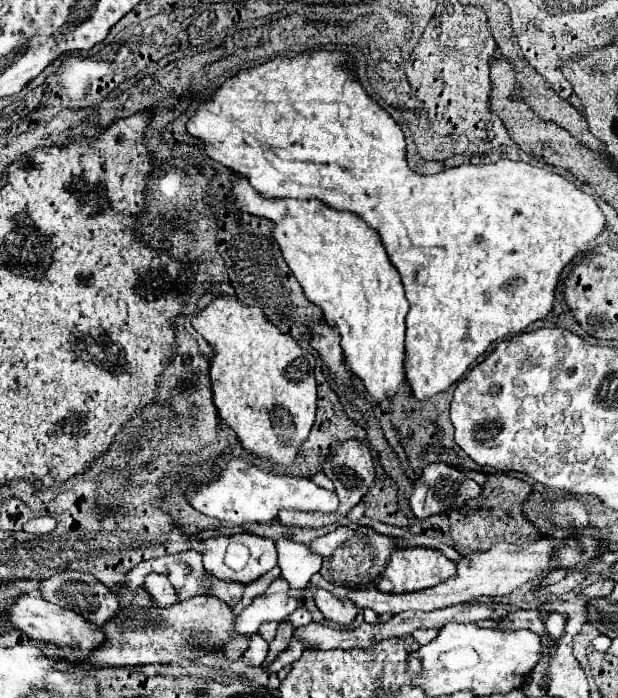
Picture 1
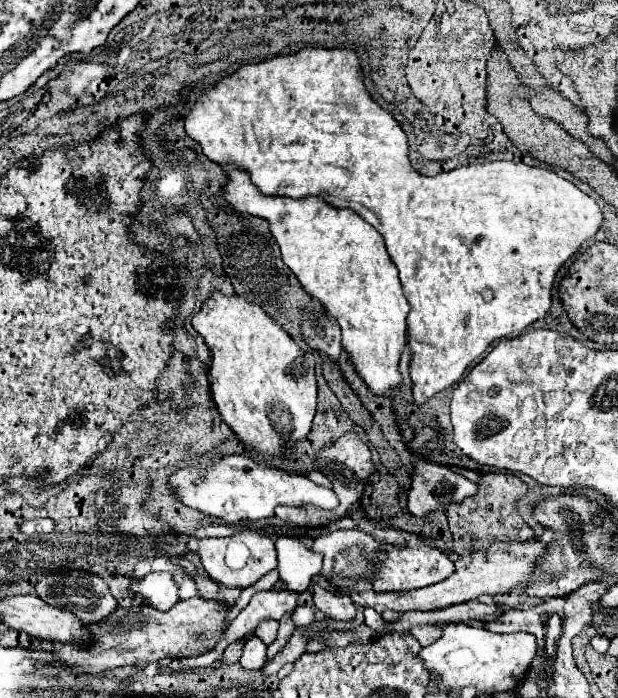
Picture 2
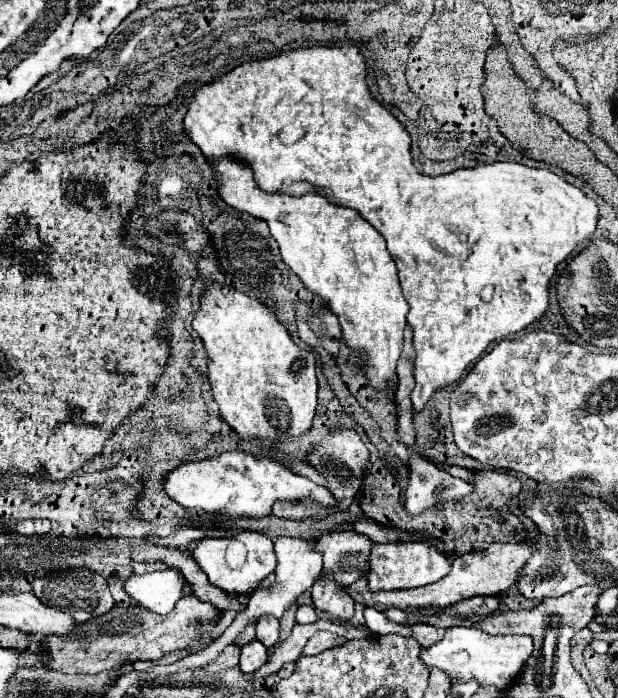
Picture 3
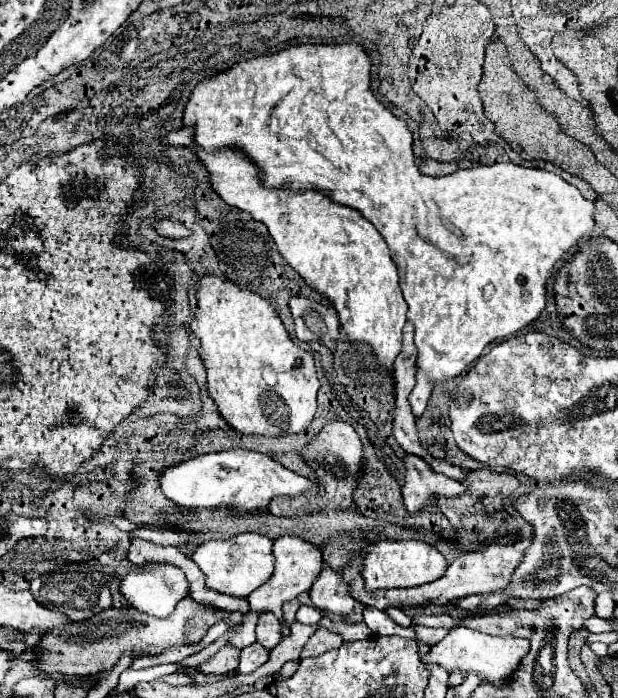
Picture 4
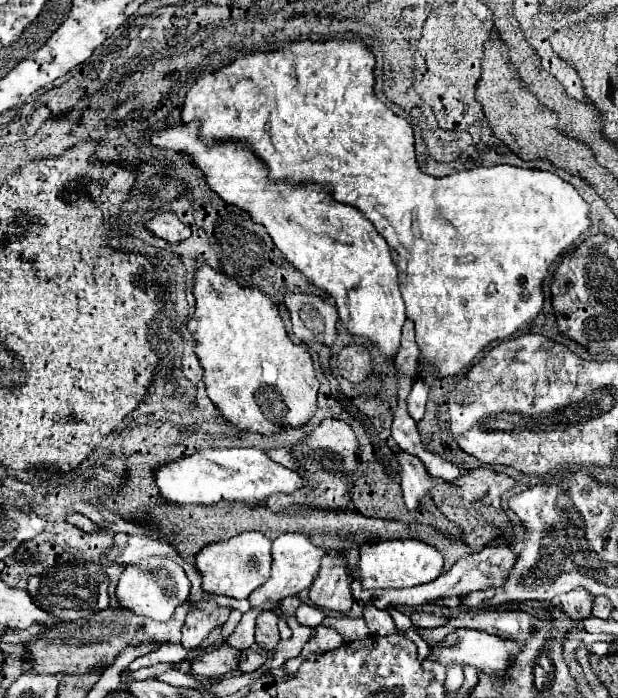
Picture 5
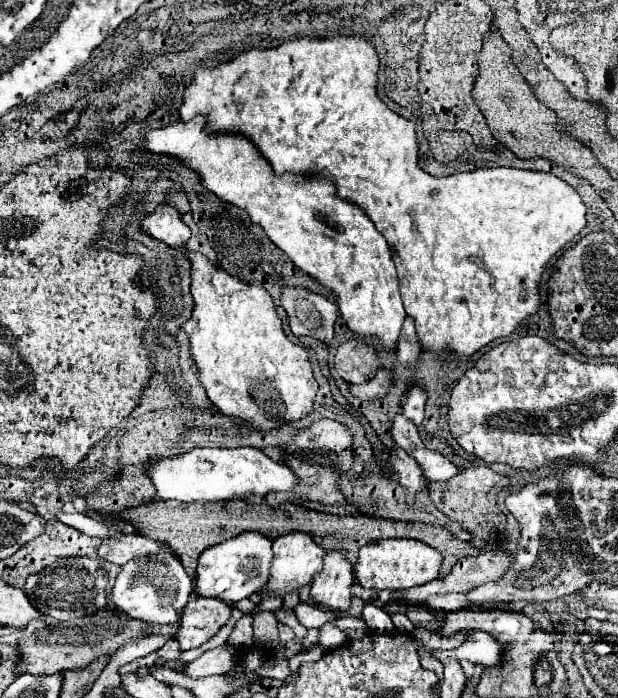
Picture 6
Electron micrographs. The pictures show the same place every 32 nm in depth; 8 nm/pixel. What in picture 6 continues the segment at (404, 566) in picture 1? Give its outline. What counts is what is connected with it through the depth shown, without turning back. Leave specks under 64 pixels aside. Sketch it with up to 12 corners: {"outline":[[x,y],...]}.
{"outline":[[374,540],[354,572],[362,588],[436,580],[440,552],[420,540]]}

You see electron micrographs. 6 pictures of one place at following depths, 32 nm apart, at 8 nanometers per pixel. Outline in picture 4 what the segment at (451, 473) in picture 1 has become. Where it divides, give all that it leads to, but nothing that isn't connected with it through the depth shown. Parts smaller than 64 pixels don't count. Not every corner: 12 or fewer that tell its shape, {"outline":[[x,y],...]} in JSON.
{"outline":[[407,454],[404,504],[416,514],[468,488]]}

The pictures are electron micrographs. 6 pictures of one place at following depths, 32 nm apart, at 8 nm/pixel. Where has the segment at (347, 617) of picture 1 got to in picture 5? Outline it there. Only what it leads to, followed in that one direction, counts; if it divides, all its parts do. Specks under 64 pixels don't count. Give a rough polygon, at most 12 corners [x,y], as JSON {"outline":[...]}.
{"outline":[[332,554],[310,586],[310,600],[328,612],[348,614],[348,566]]}

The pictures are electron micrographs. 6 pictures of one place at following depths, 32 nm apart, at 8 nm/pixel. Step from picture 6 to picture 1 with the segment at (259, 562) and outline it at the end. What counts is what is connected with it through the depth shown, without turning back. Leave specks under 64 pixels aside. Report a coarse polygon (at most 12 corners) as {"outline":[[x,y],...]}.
{"outline":[[270,538],[204,540],[204,568],[248,584],[276,566]]}

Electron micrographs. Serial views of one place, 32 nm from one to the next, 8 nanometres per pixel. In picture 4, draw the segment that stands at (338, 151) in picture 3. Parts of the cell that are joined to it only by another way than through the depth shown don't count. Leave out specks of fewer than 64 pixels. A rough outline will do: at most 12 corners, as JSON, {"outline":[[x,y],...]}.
{"outline":[[358,44],[200,82],[184,126],[384,236],[420,416],[546,308],[594,202],[432,178]]}

